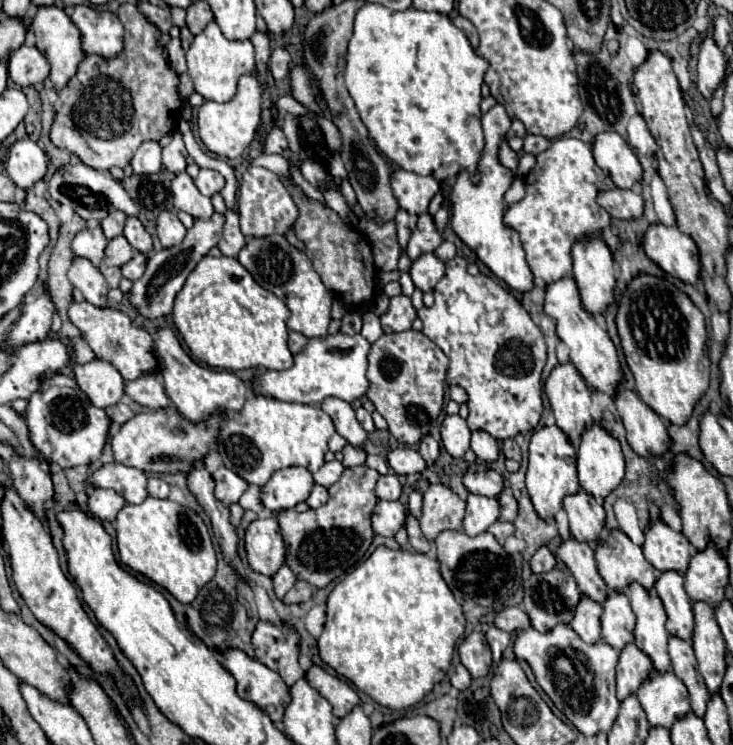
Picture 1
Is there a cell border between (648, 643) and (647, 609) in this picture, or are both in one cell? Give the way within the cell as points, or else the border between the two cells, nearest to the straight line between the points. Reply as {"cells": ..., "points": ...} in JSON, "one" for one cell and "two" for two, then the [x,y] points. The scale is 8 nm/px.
{"cells":"one","points":[[647,626]]}

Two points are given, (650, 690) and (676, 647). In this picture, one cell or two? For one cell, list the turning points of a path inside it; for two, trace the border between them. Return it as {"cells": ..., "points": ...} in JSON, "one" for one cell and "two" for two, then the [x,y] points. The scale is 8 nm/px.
{"cells":"two","points":[[671,669],[688,689],[691,711]]}

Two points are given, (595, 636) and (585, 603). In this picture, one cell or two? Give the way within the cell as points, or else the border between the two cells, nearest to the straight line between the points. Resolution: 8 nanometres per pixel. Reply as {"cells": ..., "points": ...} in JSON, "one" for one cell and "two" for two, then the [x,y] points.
{"cells":"one","points":[[590,620]]}

